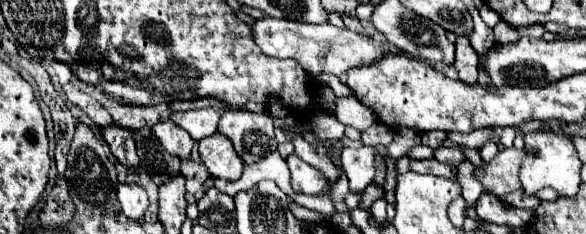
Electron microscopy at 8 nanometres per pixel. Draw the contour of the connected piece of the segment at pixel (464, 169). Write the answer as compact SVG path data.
M464 161L464 163L460 163L458 165L458 183L460 183L460 187L462 187L462 197L464 197L464 201L466 201L466 207L464 207L464 217L468 217L468 209L478 201L478 197L482 195L482 187L480 187L480 183L476 183L472 177L470 177L470 173L472 173L472 163L470 161Z

